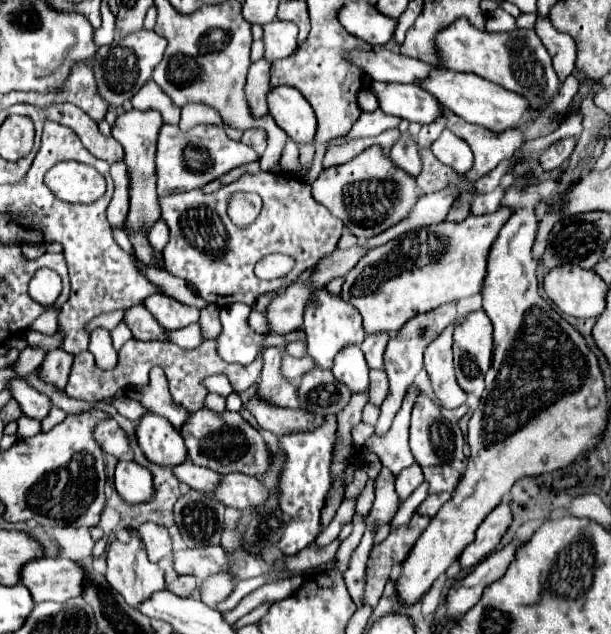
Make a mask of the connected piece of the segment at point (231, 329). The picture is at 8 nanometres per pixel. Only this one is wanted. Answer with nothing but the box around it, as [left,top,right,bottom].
[216,304,306,364]

